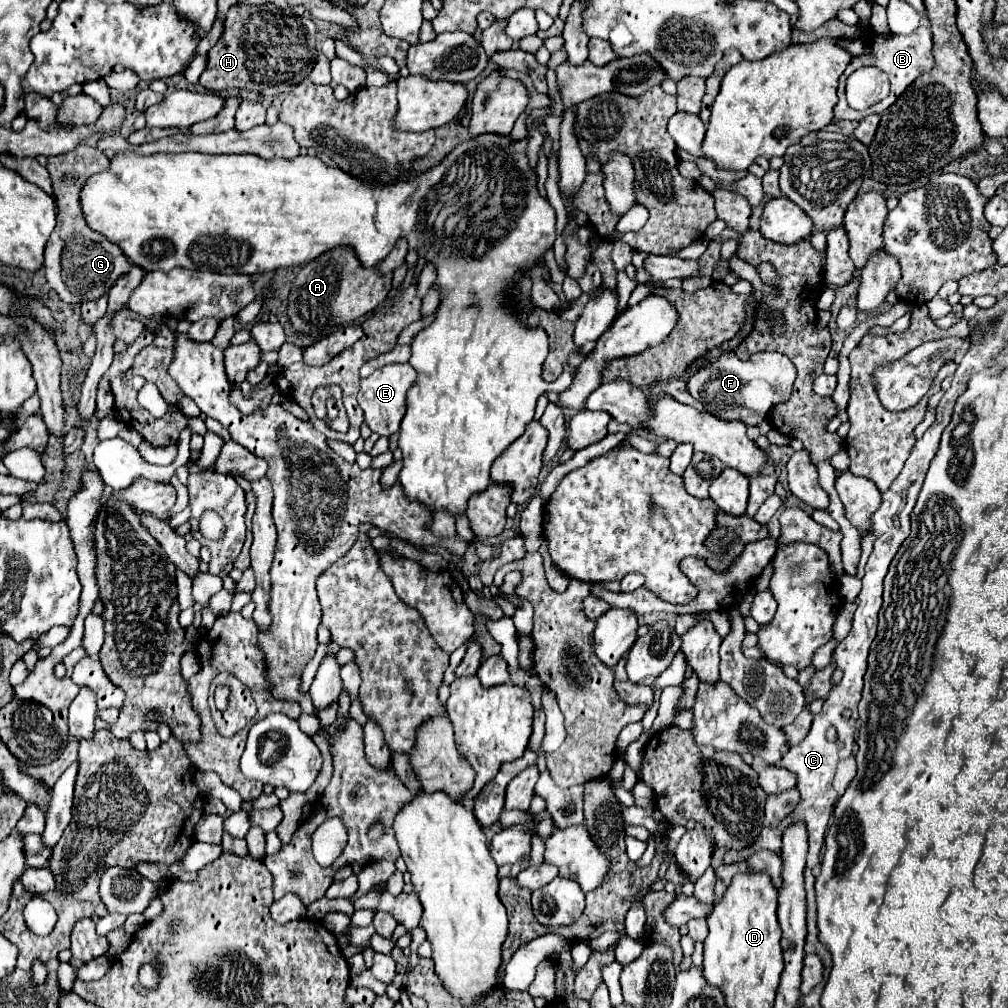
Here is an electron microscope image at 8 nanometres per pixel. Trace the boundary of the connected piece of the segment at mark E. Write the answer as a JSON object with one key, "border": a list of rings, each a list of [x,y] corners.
{"border":[[[396,363],[396,365],[386,365],[378,371],[374,371],[370,377],[362,379],[360,391],[358,391],[358,403],[364,411],[364,423],[378,433],[380,437],[390,437],[398,433],[400,421],[406,411],[406,393],[416,381],[416,369],[408,363]]]}

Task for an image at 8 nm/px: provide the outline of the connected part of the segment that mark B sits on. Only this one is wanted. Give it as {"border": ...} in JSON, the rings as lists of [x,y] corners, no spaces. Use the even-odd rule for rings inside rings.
{"border":[[[918,28],[912,35],[876,35],[872,29],[868,29],[868,35],[872,37],[872,47],[874,47],[874,55],[860,55],[860,57],[854,57],[852,59],[852,63],[846,67],[846,71],[842,73],[842,77],[840,77],[840,85],[838,85],[838,105],[836,105],[836,109],[834,109],[834,117],[836,119],[856,119],[856,121],[860,121],[860,119],[864,119],[866,115],[870,115],[870,113],[878,113],[878,115],[882,115],[900,95],[902,95],[902,91],[914,81],[914,79],[918,79],[922,73],[926,73],[926,71],[930,71],[932,67],[934,67],[934,57],[932,57],[932,32],[930,28]],[[868,65],[872,65],[872,67],[878,67],[878,69],[882,69],[886,75],[888,75],[888,79],[890,79],[890,95],[882,101],[882,103],[876,103],[876,105],[872,105],[870,109],[866,109],[866,111],[856,111],[849,107],[848,103],[846,103],[846,97],[844,97],[844,85],[846,85],[846,79],[856,71],[856,69],[860,69],[860,67],[868,67]]]}

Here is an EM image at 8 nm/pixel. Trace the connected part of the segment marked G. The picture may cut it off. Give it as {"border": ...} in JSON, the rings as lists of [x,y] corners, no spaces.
{"border":[[[84,143],[74,147],[70,153],[50,157],[46,165],[58,199],[58,225],[52,231],[50,241],[46,245],[44,269],[50,287],[58,293],[58,297],[64,303],[94,301],[102,295],[108,295],[110,289],[114,287],[114,281],[118,281],[118,277],[130,271],[130,261],[122,255],[118,245],[110,243],[104,235],[92,231],[86,225],[84,213],[78,203],[78,193],[82,189],[82,183],[90,175],[106,169],[106,165],[110,165],[108,157],[96,147],[88,147]]]}

